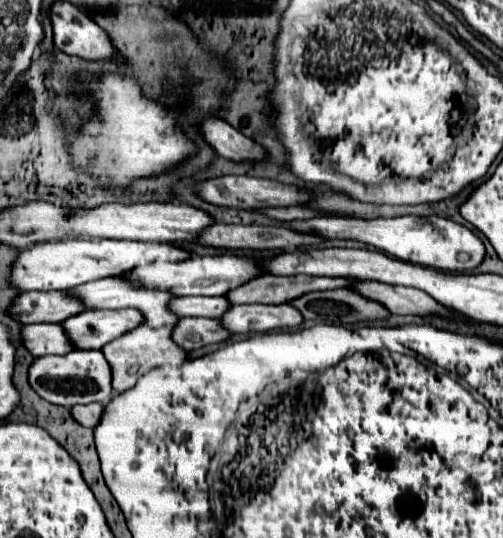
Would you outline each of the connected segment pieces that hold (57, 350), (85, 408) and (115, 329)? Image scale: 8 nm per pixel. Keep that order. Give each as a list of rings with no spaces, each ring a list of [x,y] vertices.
[[[25,325],[21,327],[21,343],[33,357],[43,355],[65,355],[73,347],[65,337],[61,325]]]
[[[93,403],[93,405],[81,405],[81,407],[71,407],[69,413],[73,415],[73,419],[77,423],[81,423],[83,427],[95,427],[99,421],[99,415],[103,411],[103,405]]]
[[[135,309],[119,311],[85,311],[85,315],[73,315],[61,323],[69,331],[75,349],[101,349],[105,343],[131,331],[141,323],[141,313]]]

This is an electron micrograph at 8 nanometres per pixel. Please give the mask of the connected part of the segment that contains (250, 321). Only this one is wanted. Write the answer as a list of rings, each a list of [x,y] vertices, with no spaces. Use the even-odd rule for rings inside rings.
[[[233,305],[221,319],[229,333],[257,333],[297,327],[303,317],[291,305]]]

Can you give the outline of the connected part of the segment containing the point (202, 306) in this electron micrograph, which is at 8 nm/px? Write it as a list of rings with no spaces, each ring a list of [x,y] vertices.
[[[175,297],[169,301],[169,309],[177,317],[221,317],[229,303],[225,297]]]

